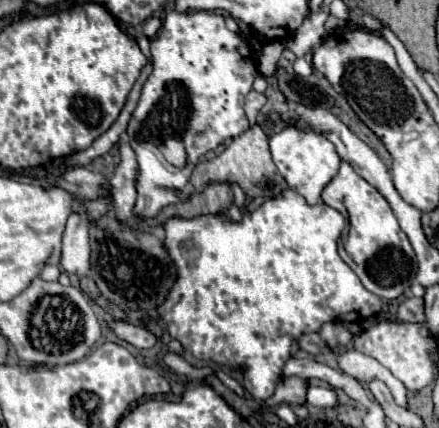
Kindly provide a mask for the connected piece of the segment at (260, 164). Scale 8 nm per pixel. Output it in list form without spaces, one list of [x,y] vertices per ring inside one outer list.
[[[253,126],[247,132],[239,134],[237,138],[233,138],[233,142],[213,160],[203,160],[195,166],[193,174],[191,174],[191,184],[195,188],[195,192],[203,192],[207,184],[213,182],[227,182],[227,184],[239,184],[241,190],[249,196],[249,198],[257,198],[257,196],[277,196],[287,188],[287,182],[283,180],[283,176],[279,176],[273,160],[271,160],[271,152],[269,152],[269,144],[267,144],[267,136],[263,132],[263,128]]]

